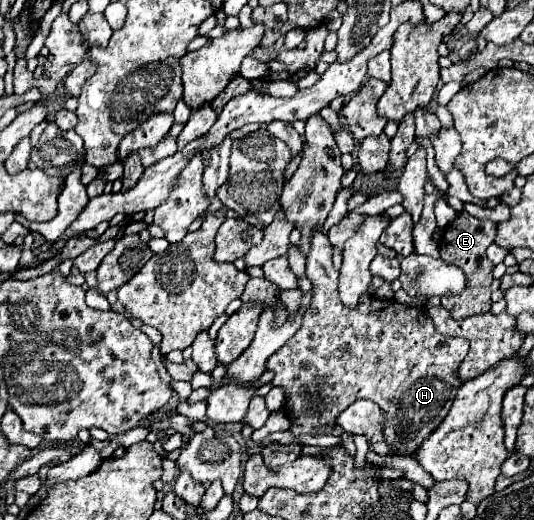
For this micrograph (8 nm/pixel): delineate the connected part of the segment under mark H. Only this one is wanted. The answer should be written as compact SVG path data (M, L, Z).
M315 232L311 240L311 250L307 254L307 278L313 282L311 304L303 314L301 328L289 338L283 348L279 348L269 360L267 368L275 372L273 386L281 386L287 394L285 412L291 420L293 434L313 434L315 430L335 426L335 418L357 398L367 398L379 404L387 412L385 420L385 440L391 450L405 456L407 450L415 450L439 420L447 416L457 388L463 384L457 376L461 360L469 352L469 342L463 338L449 338L435 330L427 310L405 306L395 300L377 300L373 296L363 296L355 310L347 310L339 302L337 294L337 270L331 264L331 244L327 236Z

